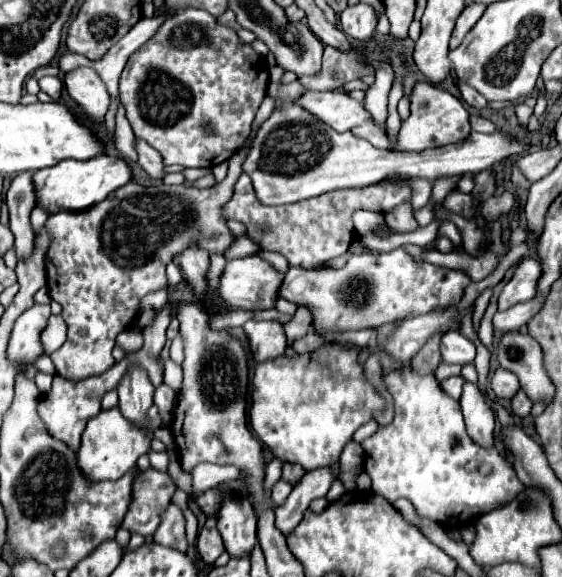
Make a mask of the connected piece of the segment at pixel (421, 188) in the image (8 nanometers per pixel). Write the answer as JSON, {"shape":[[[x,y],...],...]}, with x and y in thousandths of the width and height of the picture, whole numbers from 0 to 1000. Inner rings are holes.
{"shape":[[[721,307],[717,314],[724,314],[724,317],[738,328],[738,341],[735,341],[735,348],[731,348],[735,366],[756,359],[756,352],[760,352],[763,341],[767,341],[767,324],[770,324],[770,317],[763,317],[763,314],[746,314],[746,310],[728,310],[728,307]]]}

